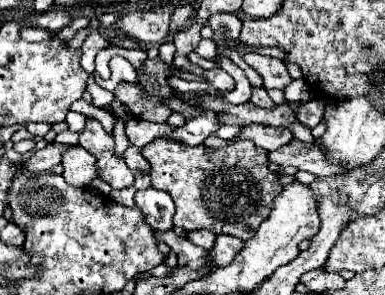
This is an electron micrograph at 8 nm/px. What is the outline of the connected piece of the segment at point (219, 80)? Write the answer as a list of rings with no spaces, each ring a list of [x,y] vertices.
[[[220,68],[206,70],[204,80],[206,80],[206,84],[210,84],[216,90],[216,96],[222,96],[222,92],[232,92],[234,90],[234,78]]]

